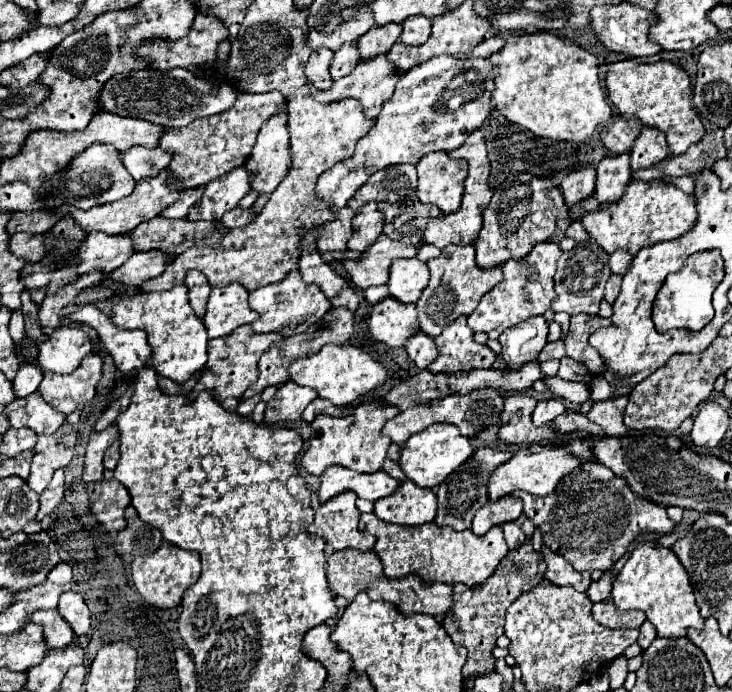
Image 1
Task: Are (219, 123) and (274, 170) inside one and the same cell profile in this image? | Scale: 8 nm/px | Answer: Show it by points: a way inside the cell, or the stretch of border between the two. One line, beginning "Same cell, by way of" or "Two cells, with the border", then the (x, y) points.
Two cells, with the border (245, 165), (252, 153), (262, 126), (272, 116), (286, 109)

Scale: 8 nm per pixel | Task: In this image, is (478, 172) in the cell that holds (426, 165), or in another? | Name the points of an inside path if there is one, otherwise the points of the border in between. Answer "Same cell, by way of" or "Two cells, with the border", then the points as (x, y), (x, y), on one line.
Two cells, with the border (448, 153), (449, 157), (455, 159), (465, 158), (466, 160), (468, 160), (468, 175), (465, 181), (464, 193), (461, 201)

